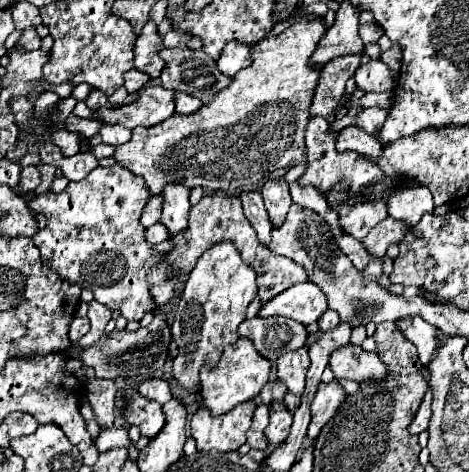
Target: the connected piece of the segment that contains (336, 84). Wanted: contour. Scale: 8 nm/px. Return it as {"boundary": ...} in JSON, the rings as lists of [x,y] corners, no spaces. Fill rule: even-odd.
{"boundary":[[[353,53],[353,55],[341,55],[331,59],[323,71],[321,79],[317,83],[313,103],[311,103],[311,115],[321,115],[321,117],[331,117],[343,97],[343,89],[347,79],[353,75],[353,69],[361,65],[363,53]]]}

